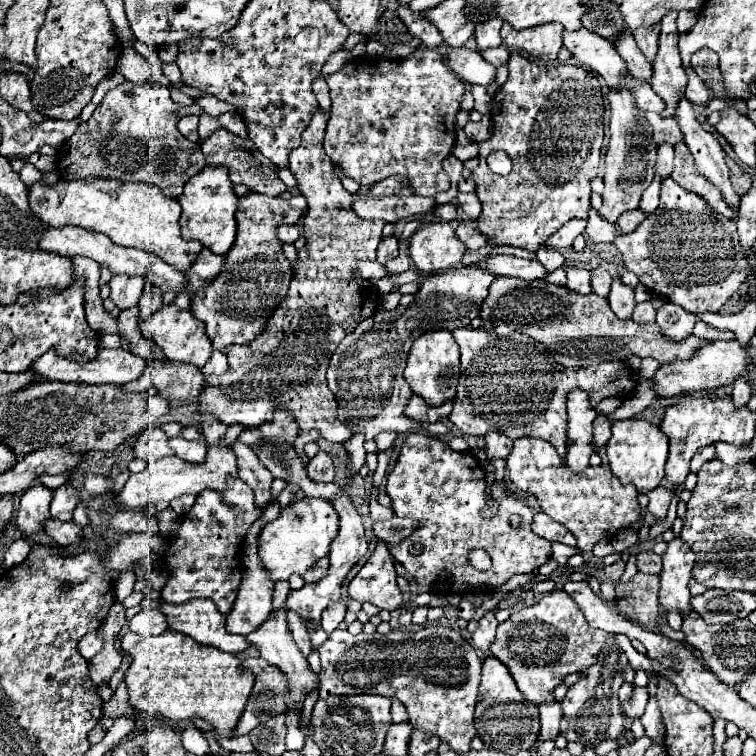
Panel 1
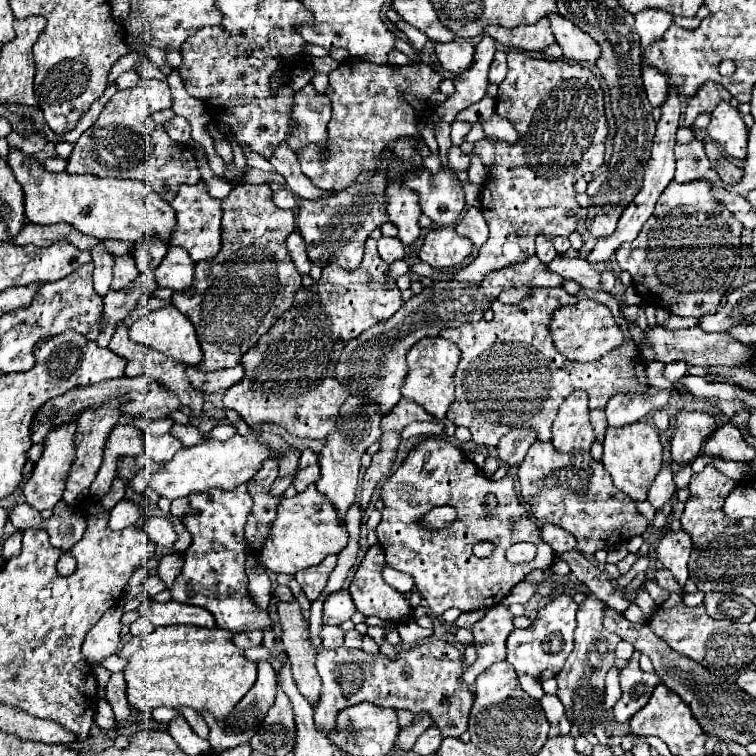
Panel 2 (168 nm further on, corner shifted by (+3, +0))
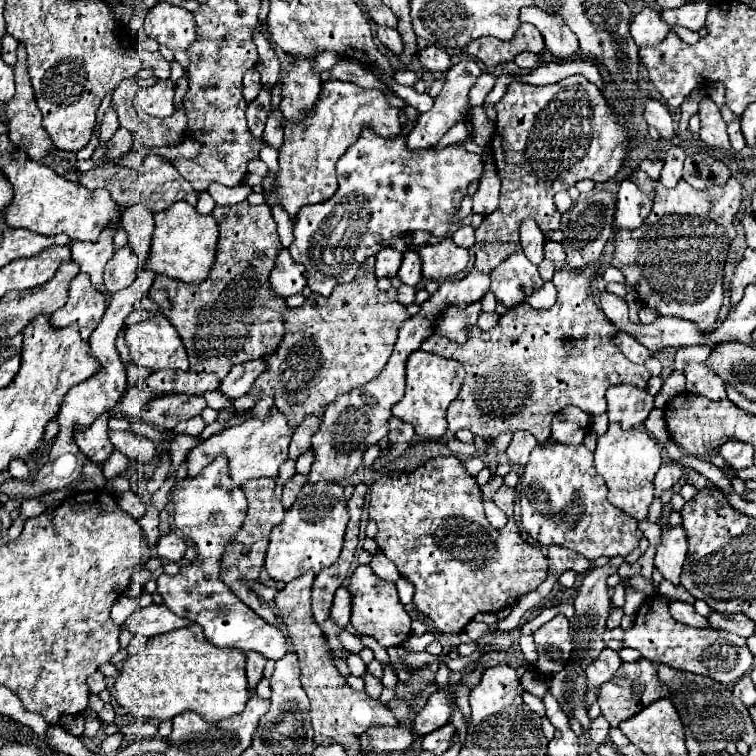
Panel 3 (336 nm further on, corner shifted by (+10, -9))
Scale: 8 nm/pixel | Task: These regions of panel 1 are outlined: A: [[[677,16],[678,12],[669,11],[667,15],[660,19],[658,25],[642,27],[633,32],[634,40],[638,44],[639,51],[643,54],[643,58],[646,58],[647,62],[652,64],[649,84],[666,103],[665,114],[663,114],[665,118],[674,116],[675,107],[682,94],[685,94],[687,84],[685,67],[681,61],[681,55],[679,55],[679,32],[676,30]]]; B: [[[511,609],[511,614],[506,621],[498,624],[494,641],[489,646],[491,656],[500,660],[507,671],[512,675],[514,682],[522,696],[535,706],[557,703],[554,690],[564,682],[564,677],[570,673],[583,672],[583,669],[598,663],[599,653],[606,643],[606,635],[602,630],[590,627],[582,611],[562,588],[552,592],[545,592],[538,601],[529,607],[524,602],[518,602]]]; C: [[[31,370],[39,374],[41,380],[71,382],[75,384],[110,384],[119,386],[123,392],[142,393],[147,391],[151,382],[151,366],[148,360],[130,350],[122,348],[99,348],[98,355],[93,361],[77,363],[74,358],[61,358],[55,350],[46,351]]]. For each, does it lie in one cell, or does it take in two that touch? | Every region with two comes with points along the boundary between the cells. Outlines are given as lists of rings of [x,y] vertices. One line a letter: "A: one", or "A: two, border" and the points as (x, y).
A: two, border (658, 25), (658, 45), (652, 63)
B: one
C: two, border (149, 364), (139, 378), (118, 385)

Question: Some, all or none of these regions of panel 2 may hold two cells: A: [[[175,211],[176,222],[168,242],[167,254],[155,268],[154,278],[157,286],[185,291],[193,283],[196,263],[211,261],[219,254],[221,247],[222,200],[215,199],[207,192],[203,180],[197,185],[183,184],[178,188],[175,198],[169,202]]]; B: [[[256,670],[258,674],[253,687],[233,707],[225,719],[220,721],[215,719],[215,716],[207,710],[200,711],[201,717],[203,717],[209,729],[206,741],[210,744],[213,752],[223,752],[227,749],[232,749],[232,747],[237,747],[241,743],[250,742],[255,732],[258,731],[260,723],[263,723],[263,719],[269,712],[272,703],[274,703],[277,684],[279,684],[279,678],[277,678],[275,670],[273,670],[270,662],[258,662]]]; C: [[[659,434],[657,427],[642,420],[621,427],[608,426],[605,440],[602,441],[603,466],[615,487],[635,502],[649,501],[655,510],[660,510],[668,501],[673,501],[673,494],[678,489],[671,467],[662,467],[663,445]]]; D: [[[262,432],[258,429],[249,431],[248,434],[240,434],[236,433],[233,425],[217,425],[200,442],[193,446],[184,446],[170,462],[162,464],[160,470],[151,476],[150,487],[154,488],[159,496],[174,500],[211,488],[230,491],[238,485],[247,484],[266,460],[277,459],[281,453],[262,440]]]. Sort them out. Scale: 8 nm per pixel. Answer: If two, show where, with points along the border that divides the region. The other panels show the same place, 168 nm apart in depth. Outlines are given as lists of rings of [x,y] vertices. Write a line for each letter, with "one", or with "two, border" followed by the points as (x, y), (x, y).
A: two, border (168, 246), (179, 246), (195, 264)
B: one
C: two, border (662, 467), (652, 480), (647, 492), (647, 499)
D: two, border (236, 433), (224, 440), (217, 440), (207, 435)

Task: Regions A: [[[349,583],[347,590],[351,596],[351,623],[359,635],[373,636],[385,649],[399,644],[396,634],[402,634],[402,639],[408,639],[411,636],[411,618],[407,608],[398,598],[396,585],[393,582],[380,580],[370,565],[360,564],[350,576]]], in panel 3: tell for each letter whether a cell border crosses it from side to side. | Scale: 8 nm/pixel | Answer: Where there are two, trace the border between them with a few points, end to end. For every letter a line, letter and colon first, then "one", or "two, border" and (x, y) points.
A: one

